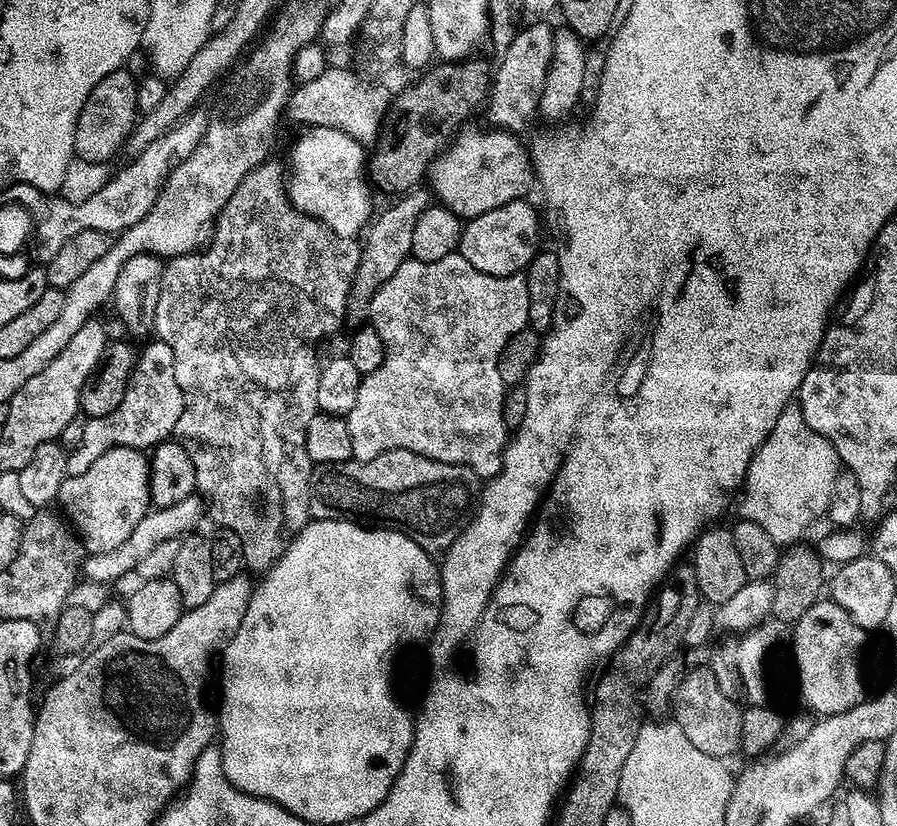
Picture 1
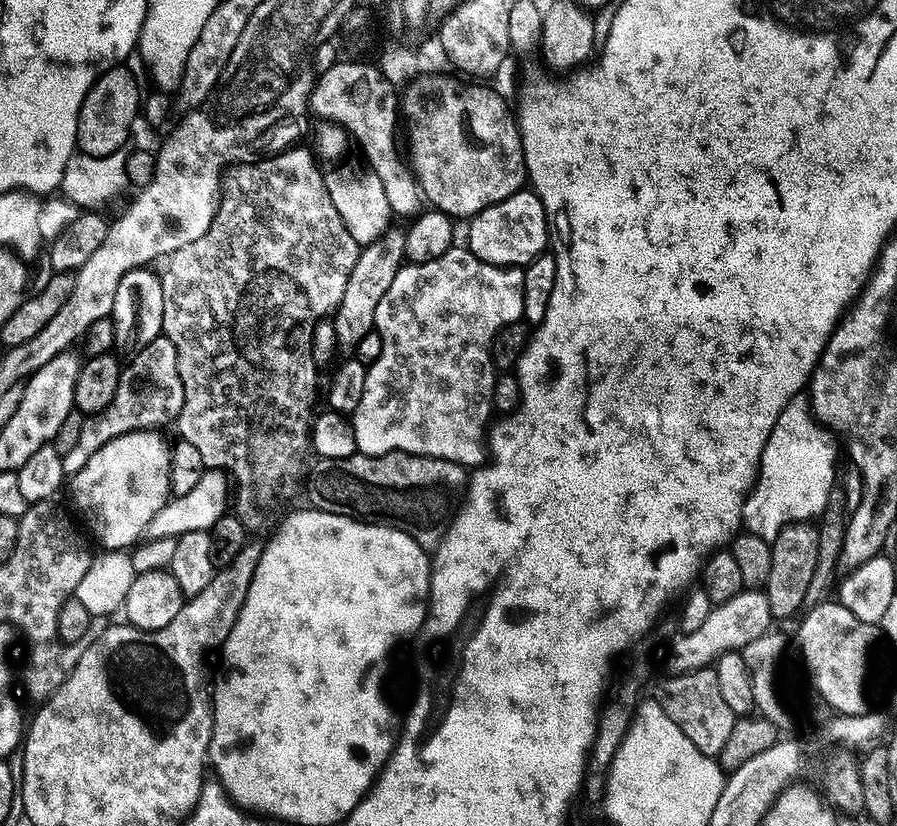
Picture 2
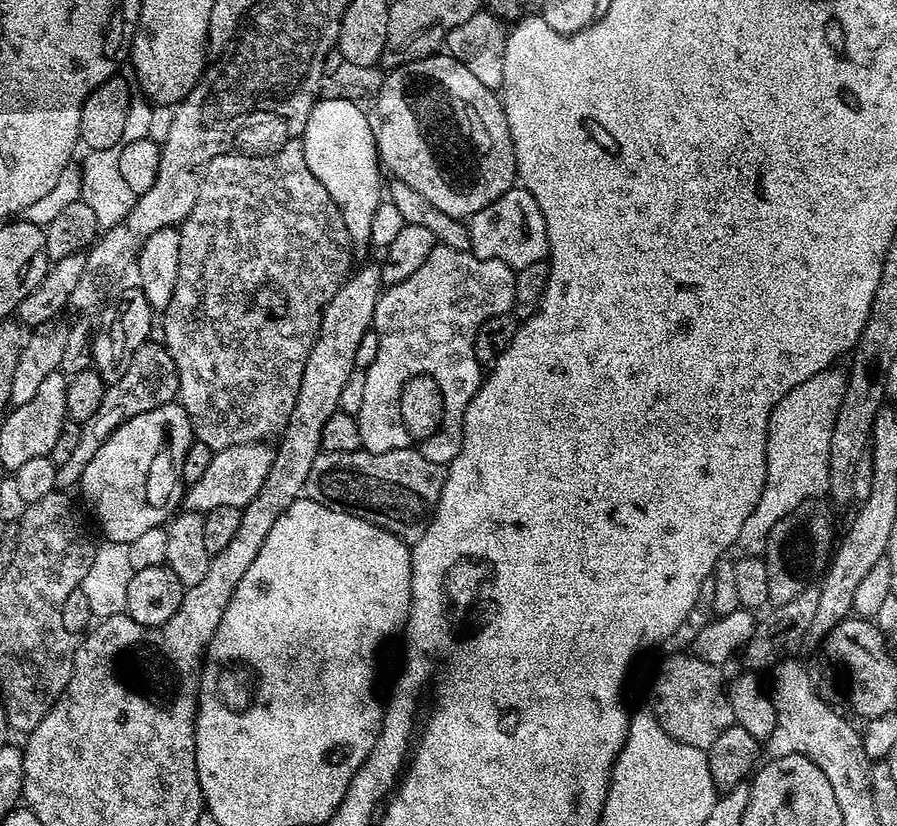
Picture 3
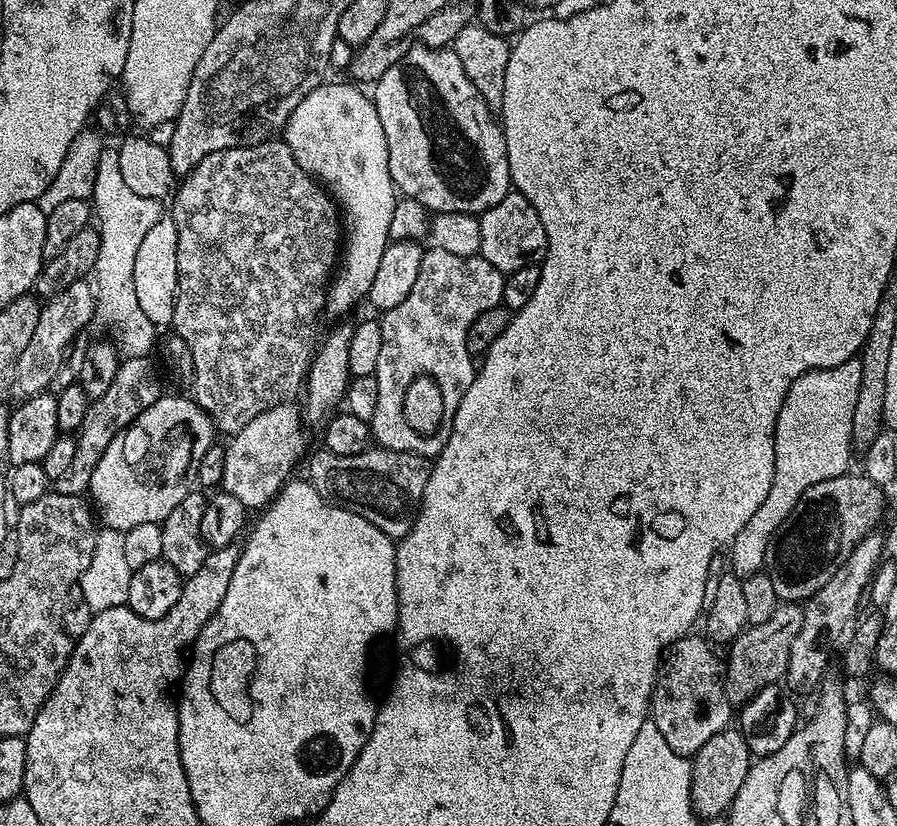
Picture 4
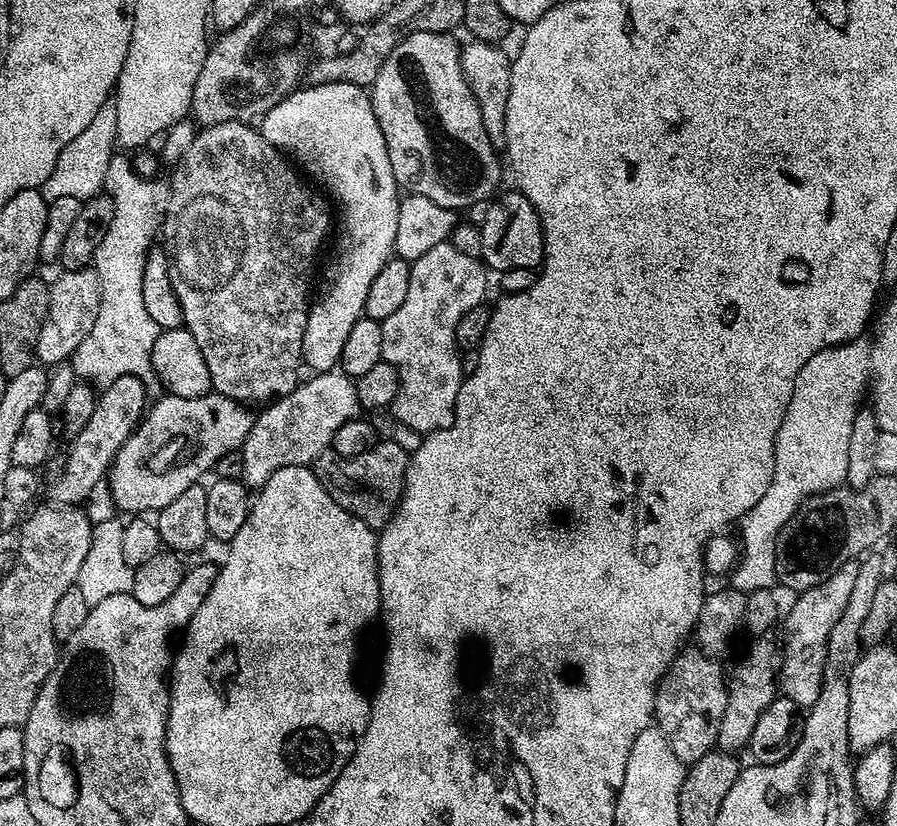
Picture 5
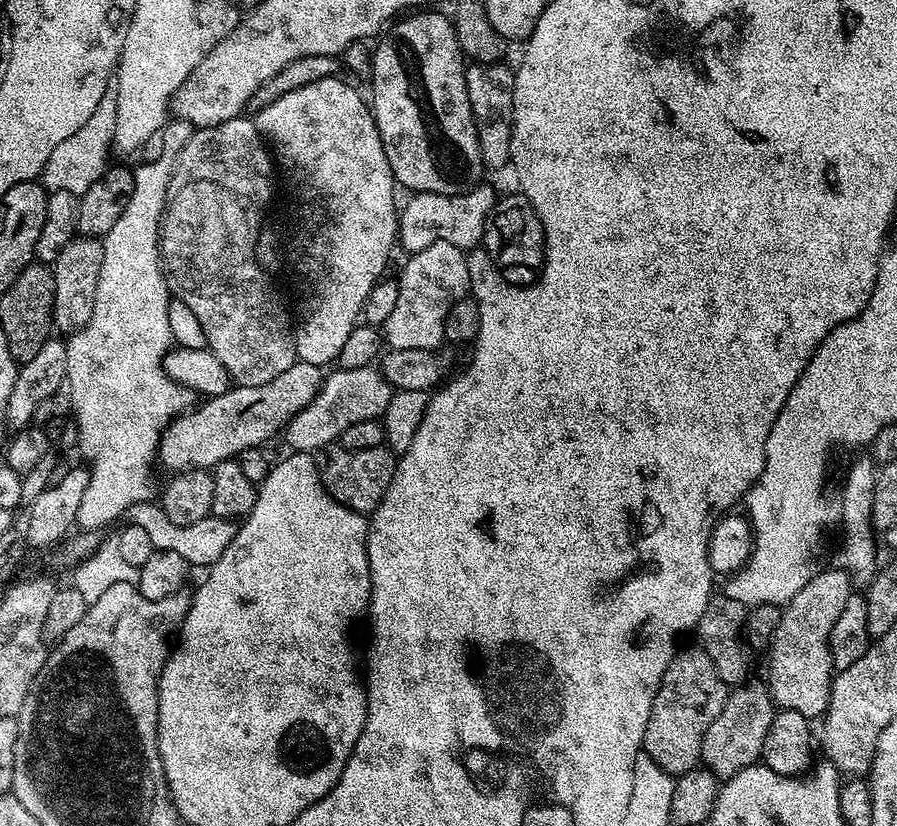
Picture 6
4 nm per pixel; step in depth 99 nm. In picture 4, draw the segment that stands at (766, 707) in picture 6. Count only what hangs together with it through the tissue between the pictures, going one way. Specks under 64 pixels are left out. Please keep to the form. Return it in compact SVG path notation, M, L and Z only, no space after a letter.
M781 602L776 605L774 614L766 618L766 622L753 624L740 633L740 637L733 640L727 649L726 667L724 670L724 689L728 691L728 701L733 706L743 706L752 696L758 694L760 690L768 685L775 685L787 673L788 663L790 662L790 646L802 628L804 621L804 609L796 602Z

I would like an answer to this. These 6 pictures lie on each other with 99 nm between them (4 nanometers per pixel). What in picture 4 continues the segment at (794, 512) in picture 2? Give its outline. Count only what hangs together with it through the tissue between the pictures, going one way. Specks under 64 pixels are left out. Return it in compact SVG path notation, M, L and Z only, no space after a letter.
M853 358L842 366L814 368L790 386L776 419L774 434L774 482L762 506L754 510L750 522L738 530L730 545L731 571L743 578L761 571L766 546L777 526L792 512L798 498L814 482L843 476L849 471L848 452L852 448L852 415L856 391L860 388L860 361Z

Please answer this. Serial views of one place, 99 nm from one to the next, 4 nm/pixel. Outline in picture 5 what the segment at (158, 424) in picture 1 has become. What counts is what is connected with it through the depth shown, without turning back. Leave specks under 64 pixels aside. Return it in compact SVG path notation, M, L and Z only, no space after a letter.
M119 376L113 384L107 385L99 393L94 415L77 436L71 437L68 456L63 457L64 469L60 477L51 485L51 499L58 504L83 505L90 498L94 486L107 477L112 459L136 430L145 411L145 381L139 376Z

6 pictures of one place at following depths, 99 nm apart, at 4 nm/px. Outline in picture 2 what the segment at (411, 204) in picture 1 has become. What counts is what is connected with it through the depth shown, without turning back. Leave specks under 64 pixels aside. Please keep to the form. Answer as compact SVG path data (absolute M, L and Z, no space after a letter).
M393 226L383 232L374 242L363 245L358 262L354 262L354 270L350 270L350 279L346 282L346 290L342 290L342 302L336 307L332 320L332 332L336 335L336 344L342 351L351 353L370 334L376 326L374 310L378 310L378 302L382 302L382 294L390 290L390 282L394 282L394 274L405 263L406 238L399 227Z

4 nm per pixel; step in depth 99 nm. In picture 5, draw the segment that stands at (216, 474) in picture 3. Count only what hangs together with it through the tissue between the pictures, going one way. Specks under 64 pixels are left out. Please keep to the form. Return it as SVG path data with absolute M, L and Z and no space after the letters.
M317 372L309 380L297 383L296 389L273 399L261 416L252 422L250 434L239 449L242 458L243 481L249 489L259 490L282 466L308 466L318 454L329 451L338 426L357 419L362 409L358 402L353 377L345 372Z

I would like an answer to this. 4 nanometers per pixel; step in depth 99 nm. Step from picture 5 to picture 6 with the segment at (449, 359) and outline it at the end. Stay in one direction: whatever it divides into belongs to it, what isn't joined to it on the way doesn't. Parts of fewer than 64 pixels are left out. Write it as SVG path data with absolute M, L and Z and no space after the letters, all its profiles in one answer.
M434 242L426 250L418 250L407 257L404 269L398 275L398 302L390 318L382 326L382 336L389 349L402 350L436 350L445 343L444 323L451 307L470 292L470 273L466 270L465 249L450 246L450 242Z

